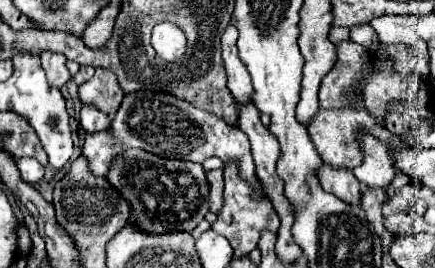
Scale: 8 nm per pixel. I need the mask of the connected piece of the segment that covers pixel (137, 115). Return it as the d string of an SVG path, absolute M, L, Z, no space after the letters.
M151 91L127 93L111 123L111 131L87 135L81 155L87 157L89 169L95 175L103 175L109 169L111 157L129 147L145 149L167 159L183 159L195 163L203 163L209 157L219 157L223 163L235 161L239 165L239 175L247 181L247 185L251 185L253 199L267 199L267 193L263 193L263 185L259 185L259 179L255 177L255 163L251 157L247 135L239 127L227 125L217 115L195 109L191 103L181 101L173 95Z

